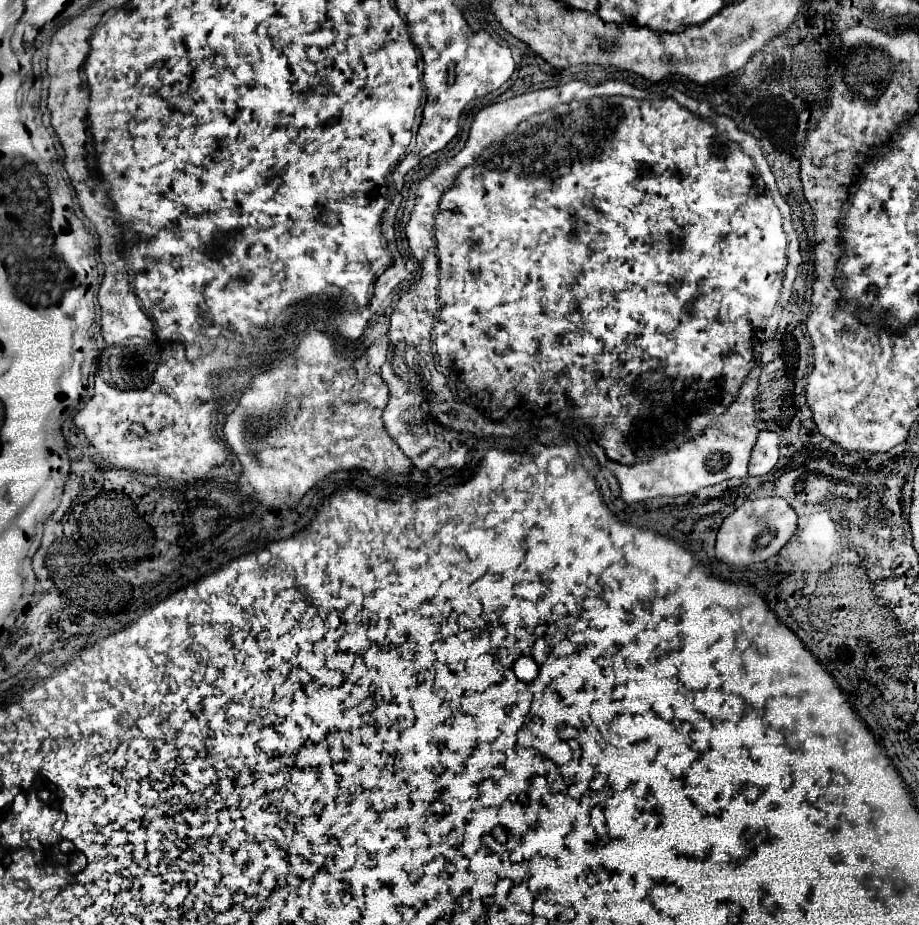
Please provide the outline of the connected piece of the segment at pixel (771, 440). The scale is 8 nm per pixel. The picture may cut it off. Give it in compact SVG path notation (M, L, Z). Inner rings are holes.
M759 432L757 444L753 446L751 460L749 460L749 476L763 476L769 474L777 464L777 450L779 438L775 432Z

